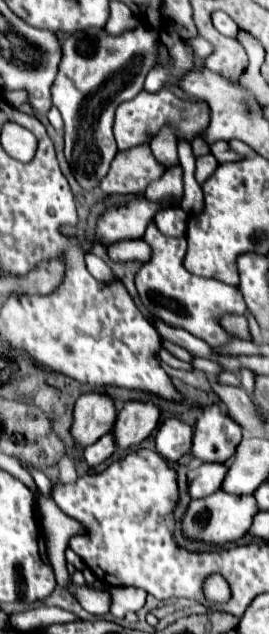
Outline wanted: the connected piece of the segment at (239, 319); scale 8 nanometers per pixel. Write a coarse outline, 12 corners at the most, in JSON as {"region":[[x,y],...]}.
{"region":[[221,316],[221,328],[241,340],[253,340],[245,316]]}

